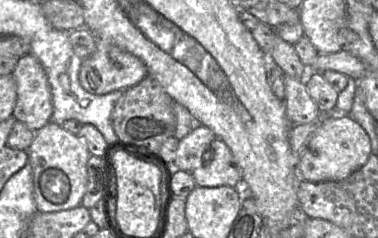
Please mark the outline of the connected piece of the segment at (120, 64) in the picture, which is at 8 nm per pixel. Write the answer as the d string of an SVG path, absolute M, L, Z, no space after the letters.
M97 38L95 52L82 61L79 80L89 93L103 95L133 87L147 75L148 70L141 59Z

